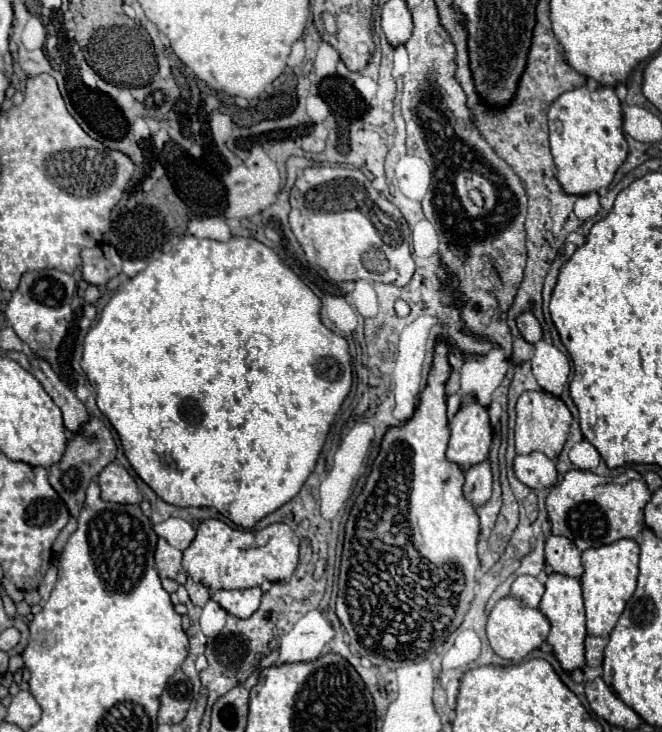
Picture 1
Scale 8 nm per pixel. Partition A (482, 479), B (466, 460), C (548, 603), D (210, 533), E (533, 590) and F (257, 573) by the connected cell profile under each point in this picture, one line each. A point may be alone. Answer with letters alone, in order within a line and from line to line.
A
B
C
D F
E

